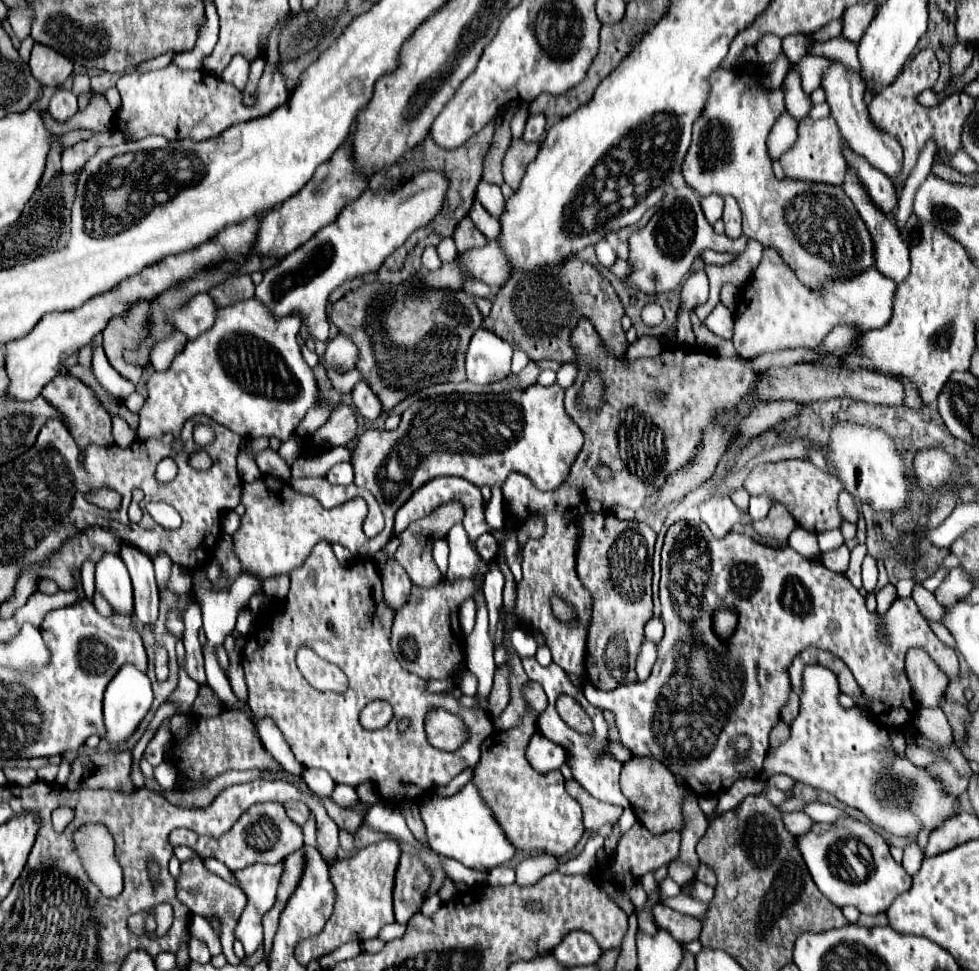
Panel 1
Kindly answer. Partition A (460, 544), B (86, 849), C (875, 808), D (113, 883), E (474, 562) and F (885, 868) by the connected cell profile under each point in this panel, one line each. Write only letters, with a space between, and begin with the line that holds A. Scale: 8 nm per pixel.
A E
B D
C
F

